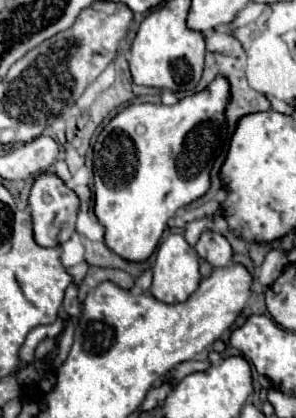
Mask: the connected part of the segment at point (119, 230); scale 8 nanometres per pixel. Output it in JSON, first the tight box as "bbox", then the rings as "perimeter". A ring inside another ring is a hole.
{"bbox":[95,75,231,261],"perimeter":[[[217,75],[203,91],[183,97],[175,105],[133,103],[119,111],[99,133],[95,143],[95,215],[105,225],[105,243],[129,261],[145,261],[157,247],[167,221],[177,209],[203,197],[211,187],[211,169],[223,151],[225,109],[231,101],[231,85]]]}

